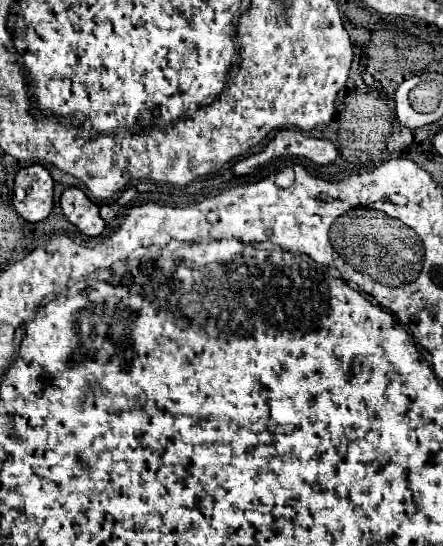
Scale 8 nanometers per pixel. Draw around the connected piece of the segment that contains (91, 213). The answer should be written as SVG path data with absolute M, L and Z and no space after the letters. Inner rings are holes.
M66 188L60 196L64 216L84 234L98 236L104 230L104 220L98 214L98 206L78 188Z

